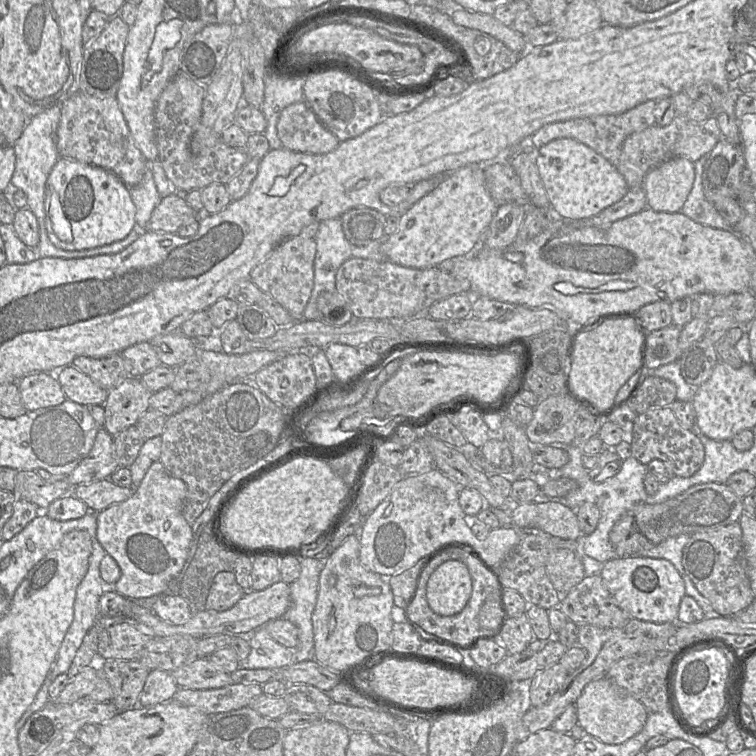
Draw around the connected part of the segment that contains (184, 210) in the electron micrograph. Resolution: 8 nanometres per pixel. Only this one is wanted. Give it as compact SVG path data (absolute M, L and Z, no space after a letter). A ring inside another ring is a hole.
M173 193L163 197L154 209L146 231L177 233L179 228L199 218L185 200L185 194Z

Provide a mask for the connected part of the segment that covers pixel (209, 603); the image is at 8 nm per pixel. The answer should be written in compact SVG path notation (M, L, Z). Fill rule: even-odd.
M219 572L212 581L204 610L226 611L243 597L244 591L237 583L234 572Z

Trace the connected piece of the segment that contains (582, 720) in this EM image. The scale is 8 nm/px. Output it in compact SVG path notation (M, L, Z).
M607 676L588 683L575 705L578 725L587 734L609 745L622 744L638 734L644 728L648 718L645 706Z

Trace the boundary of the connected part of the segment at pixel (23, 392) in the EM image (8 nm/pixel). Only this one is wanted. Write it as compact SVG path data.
M59 370L34 372L18 381L19 392L27 411L58 406L67 399L58 375Z

